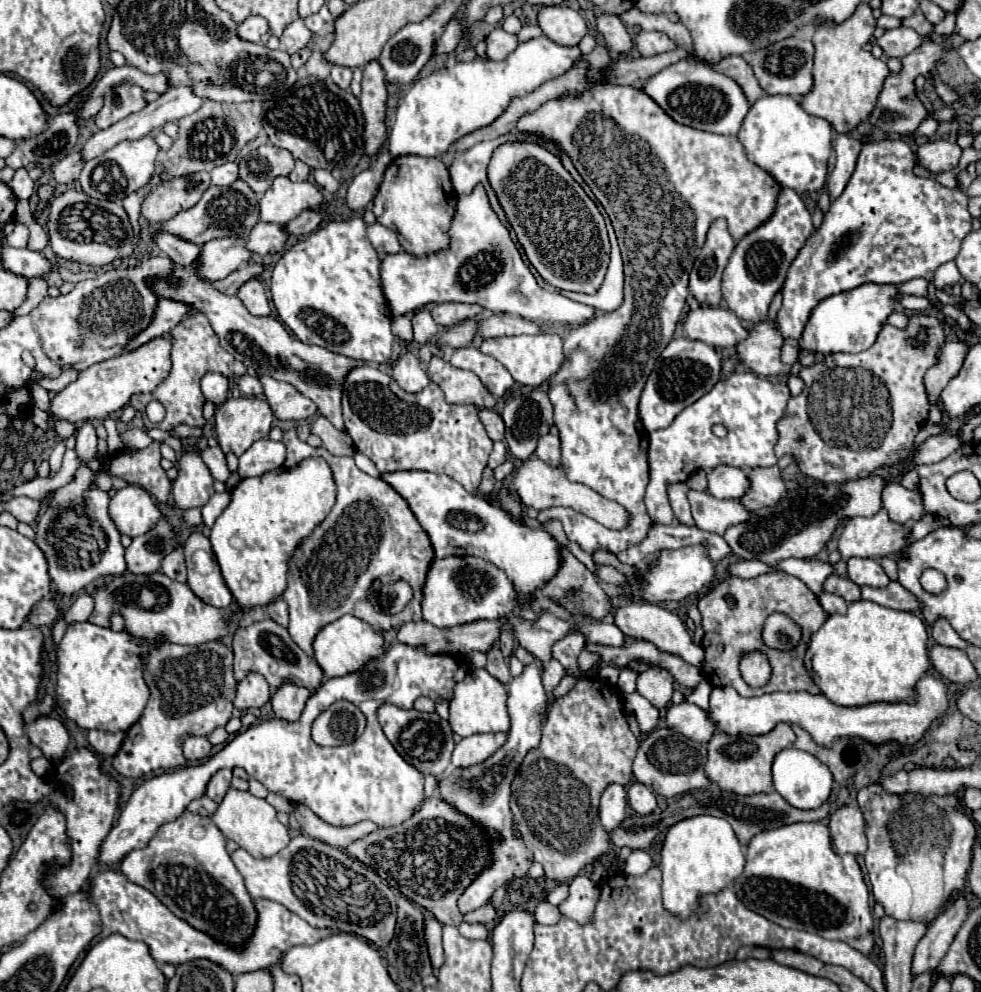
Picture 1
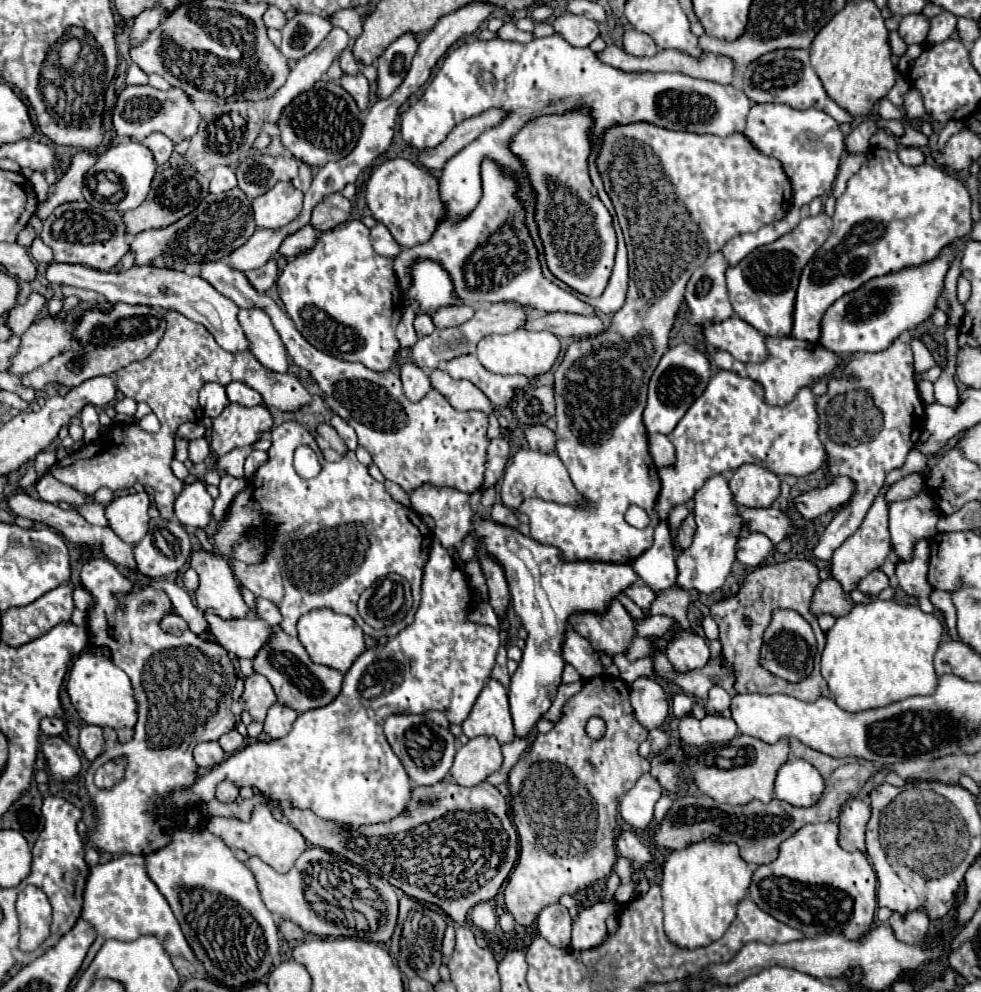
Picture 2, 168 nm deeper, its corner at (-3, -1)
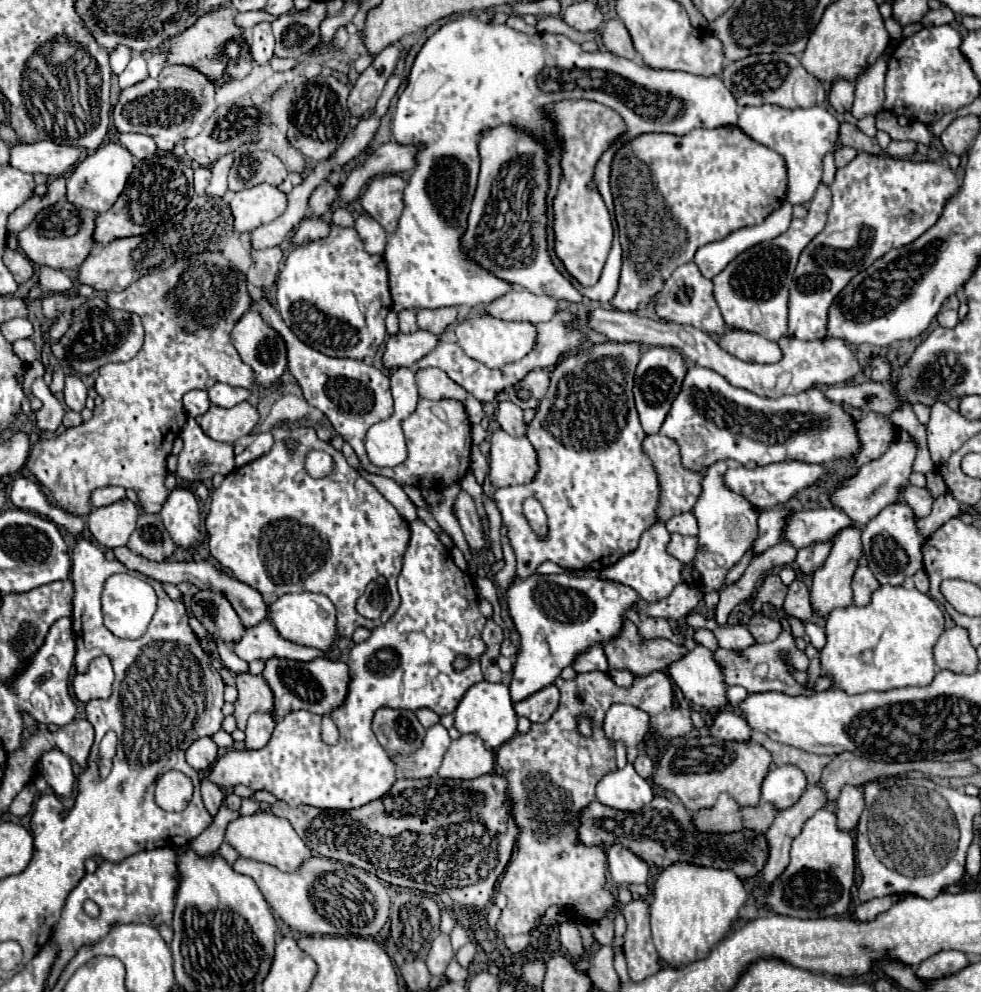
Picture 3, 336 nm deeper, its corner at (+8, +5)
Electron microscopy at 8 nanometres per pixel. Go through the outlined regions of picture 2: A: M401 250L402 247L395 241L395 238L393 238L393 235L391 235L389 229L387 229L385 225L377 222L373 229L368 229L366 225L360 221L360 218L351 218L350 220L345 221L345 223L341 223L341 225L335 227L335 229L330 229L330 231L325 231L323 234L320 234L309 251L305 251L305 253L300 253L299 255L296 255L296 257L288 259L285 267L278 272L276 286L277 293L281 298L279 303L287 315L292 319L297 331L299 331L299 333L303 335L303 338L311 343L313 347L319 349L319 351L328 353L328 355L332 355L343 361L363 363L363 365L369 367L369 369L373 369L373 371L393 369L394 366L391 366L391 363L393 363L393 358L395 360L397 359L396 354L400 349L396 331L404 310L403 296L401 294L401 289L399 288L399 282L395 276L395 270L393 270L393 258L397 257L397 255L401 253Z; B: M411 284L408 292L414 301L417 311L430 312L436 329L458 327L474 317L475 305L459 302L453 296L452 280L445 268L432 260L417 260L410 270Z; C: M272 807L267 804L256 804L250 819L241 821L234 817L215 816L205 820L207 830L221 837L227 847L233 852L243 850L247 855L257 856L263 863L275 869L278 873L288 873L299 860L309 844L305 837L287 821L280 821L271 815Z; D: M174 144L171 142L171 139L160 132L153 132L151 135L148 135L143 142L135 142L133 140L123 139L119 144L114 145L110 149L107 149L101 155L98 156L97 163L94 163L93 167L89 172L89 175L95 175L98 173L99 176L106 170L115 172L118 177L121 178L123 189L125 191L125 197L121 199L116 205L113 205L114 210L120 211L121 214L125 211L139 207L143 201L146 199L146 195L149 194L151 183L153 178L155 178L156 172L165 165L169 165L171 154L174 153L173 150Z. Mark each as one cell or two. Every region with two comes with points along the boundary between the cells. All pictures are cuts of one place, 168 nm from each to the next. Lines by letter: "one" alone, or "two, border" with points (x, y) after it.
A: two, border (370, 229), (369, 239), (372, 248), (379, 254), (392, 258)
B: two, border (459, 302), (441, 306), (431, 313)
C: one
D: two, border (142, 144), (150, 150), (159, 168)

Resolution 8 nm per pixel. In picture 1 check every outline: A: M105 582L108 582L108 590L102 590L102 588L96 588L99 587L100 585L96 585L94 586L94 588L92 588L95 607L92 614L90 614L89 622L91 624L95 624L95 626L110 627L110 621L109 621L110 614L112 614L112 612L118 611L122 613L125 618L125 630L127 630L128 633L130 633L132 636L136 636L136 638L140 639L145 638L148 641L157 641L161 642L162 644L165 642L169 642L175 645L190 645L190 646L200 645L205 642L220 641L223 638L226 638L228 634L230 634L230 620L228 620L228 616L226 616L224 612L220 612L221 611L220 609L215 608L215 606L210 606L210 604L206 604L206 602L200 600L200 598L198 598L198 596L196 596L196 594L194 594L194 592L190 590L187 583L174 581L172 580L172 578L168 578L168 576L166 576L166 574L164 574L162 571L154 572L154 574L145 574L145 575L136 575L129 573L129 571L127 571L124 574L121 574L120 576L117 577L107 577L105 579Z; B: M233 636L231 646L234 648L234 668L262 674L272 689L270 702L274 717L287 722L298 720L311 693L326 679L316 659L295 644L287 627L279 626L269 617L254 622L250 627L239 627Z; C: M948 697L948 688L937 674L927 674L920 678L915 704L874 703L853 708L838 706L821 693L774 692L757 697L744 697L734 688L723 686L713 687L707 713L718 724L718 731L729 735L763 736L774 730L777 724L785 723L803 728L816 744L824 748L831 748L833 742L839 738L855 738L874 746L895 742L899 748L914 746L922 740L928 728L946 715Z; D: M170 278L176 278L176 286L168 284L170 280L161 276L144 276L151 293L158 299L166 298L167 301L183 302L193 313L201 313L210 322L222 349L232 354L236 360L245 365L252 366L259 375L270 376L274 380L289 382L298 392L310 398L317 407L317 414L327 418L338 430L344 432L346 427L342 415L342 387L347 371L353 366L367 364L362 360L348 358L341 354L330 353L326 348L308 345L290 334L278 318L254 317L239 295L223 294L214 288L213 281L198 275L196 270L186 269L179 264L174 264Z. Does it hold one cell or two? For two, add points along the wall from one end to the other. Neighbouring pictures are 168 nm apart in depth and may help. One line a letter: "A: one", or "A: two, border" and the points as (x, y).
A: one
B: two, border (272, 691), (289, 681), (295, 685), (303, 685), (311, 692)
C: one
D: one

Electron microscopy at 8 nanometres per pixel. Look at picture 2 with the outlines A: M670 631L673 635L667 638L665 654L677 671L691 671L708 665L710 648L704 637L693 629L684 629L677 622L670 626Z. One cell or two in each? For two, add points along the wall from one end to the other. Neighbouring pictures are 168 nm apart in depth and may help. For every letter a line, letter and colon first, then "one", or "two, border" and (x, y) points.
A: one

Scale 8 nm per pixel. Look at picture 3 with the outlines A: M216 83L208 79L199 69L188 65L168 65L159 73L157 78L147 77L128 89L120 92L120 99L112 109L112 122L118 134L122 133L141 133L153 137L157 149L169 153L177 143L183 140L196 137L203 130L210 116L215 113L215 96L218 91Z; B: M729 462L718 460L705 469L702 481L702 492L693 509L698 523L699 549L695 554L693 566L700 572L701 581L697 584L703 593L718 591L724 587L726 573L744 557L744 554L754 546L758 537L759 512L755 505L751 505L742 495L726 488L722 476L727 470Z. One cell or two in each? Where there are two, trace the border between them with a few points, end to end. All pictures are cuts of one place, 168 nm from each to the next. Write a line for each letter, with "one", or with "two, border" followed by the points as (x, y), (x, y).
A: one
B: one

